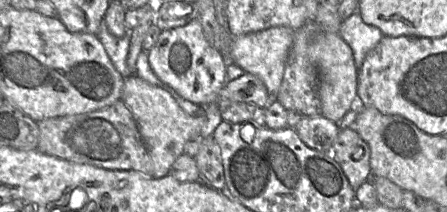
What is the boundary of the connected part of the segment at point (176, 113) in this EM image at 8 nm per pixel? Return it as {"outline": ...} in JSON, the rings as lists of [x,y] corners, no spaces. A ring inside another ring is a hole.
{"outline":[[[133,74],[125,78],[121,100],[129,107],[137,123],[139,133],[153,162],[155,178],[170,173],[175,160],[184,153],[184,145],[196,136],[203,138],[211,134],[211,123],[207,114],[192,116],[186,113],[165,89],[152,85]]]}

